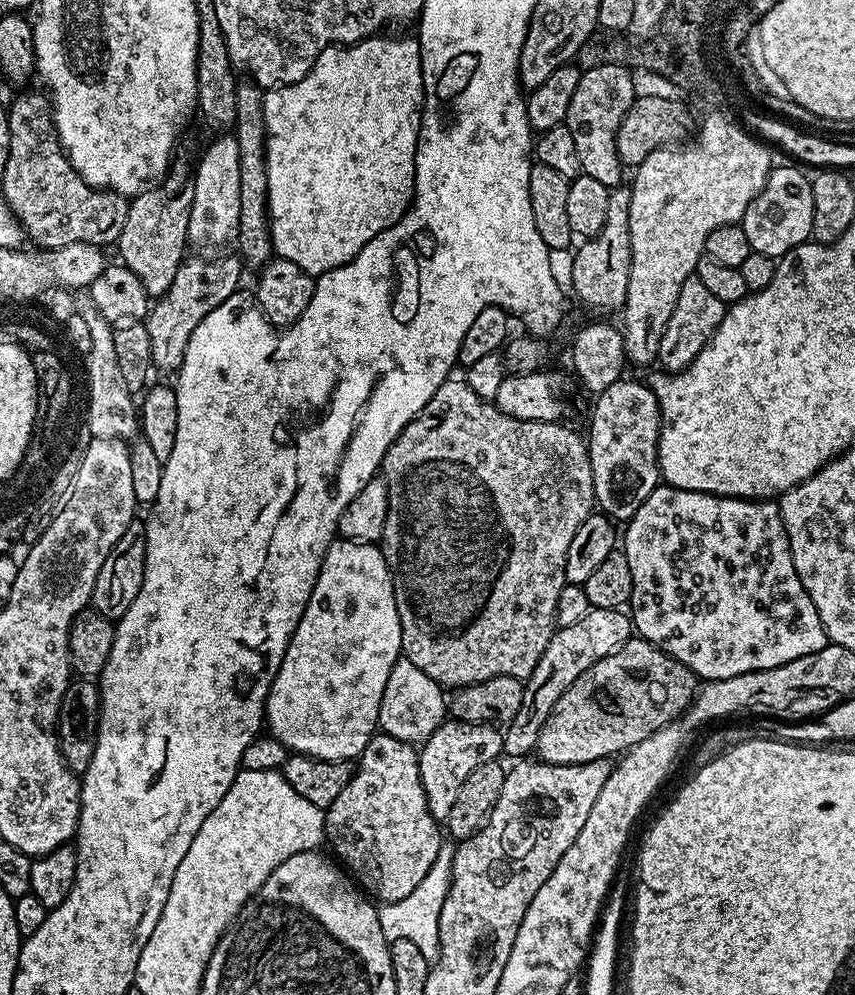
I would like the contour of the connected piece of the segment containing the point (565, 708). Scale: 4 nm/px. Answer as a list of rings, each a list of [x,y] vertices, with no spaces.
[[[630,638],[619,650],[602,658],[589,672],[583,672],[564,691],[562,698],[554,702],[538,734],[535,755],[546,764],[558,766],[608,760],[617,754],[627,752],[638,742],[650,738],[650,734],[662,730],[667,724],[681,719],[691,706],[692,697],[697,691],[698,677],[685,664],[670,658],[670,654],[658,650],[648,640]]]

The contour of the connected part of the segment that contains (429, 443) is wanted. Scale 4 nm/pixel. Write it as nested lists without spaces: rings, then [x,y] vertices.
[[[449,378],[444,380],[442,386],[438,386],[438,390],[434,390],[434,398],[430,398],[430,402],[426,402],[426,406],[421,412],[400,431],[395,442],[383,449],[383,452],[385,452],[382,479],[388,485],[388,509],[386,510],[386,526],[382,530],[378,541],[378,547],[386,558],[386,566],[392,571],[394,598],[396,599],[396,609],[398,610],[398,618],[402,626],[403,659],[414,662],[414,666],[418,666],[418,670],[422,670],[422,674],[430,674],[430,678],[434,678],[434,682],[438,682],[440,687],[445,690],[465,688],[471,684],[486,682],[495,676],[509,676],[510,678],[518,678],[522,681],[527,680],[528,675],[534,670],[534,666],[538,666],[538,658],[542,658],[542,654],[550,642],[552,633],[557,627],[556,607],[558,606],[558,598],[562,594],[566,583],[564,579],[564,575],[566,574],[566,550],[570,550],[570,542],[574,539],[578,526],[582,526],[582,522],[586,522],[586,518],[593,515],[594,509],[597,507],[596,495],[594,494],[594,478],[592,477],[590,458],[588,457],[588,445],[581,433],[579,436],[574,429],[567,428],[564,422],[557,422],[555,420],[526,422],[522,418],[510,418],[510,414],[502,414],[502,410],[498,410],[495,403],[485,402],[481,396],[474,394],[474,390],[470,390],[467,379],[456,379]]]

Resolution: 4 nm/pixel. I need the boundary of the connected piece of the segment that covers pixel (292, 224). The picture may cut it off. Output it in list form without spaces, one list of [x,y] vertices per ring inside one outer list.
[[[377,34],[367,36],[365,40],[358,41],[357,44],[349,44],[347,46],[333,46],[322,50],[316,55],[314,66],[306,74],[306,78],[302,78],[293,84],[287,84],[281,88],[270,88],[264,94],[264,122],[266,124],[267,138],[264,140],[266,146],[266,166],[268,167],[268,219],[272,226],[272,251],[281,260],[289,260],[294,262],[294,266],[302,266],[302,270],[306,270],[312,277],[321,276],[323,272],[329,272],[335,268],[341,268],[346,262],[350,262],[358,254],[358,250],[362,250],[362,246],[366,246],[366,242],[370,242],[370,238],[374,238],[378,234],[382,234],[382,230],[386,230],[390,226],[394,226],[394,222],[401,220],[412,207],[412,195],[416,192],[416,143],[418,142],[418,134],[420,133],[420,112],[424,108],[424,83],[422,82],[422,62],[420,61],[420,42],[419,39],[408,36],[384,36],[388,34]]]

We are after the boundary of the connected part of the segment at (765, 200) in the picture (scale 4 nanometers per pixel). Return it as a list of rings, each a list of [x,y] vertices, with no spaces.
[[[773,167],[766,178],[766,186],[762,186],[754,202],[746,206],[742,223],[753,252],[779,258],[794,250],[794,246],[809,243],[814,222],[812,181],[799,172],[799,167],[796,168]]]

